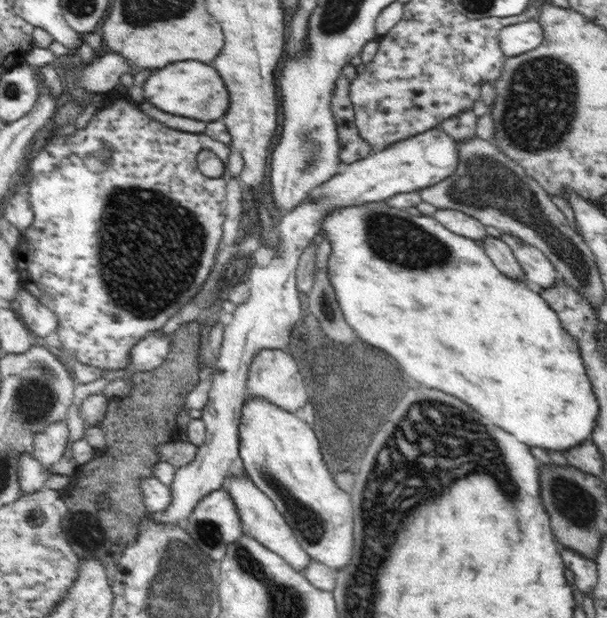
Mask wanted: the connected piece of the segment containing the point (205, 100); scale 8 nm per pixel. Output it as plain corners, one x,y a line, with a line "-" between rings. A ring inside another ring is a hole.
183,60
156,69
142,87
146,102
176,116
186,116
208,123
222,120
226,110
230,108
230,93
222,82
220,73
212,64
208,65
198,60

